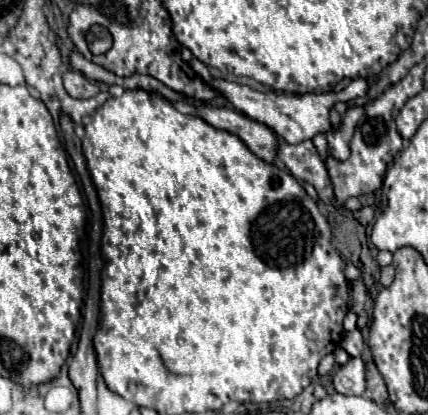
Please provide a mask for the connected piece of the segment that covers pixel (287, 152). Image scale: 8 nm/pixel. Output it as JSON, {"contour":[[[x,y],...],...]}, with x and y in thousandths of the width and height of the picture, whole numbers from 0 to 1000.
{"contour":[[[652,337],[652,376],[647,376],[689,429],[713,429],[713,439],[731,443],[745,482],[769,492],[778,472],[778,453],[769,443],[769,419],[759,405],[759,390],[745,381],[736,352],[727,337],[713,337],[703,347],[671,347]]]}

